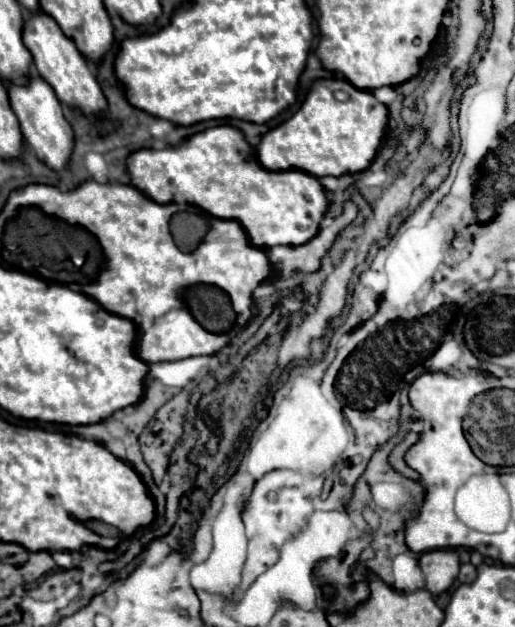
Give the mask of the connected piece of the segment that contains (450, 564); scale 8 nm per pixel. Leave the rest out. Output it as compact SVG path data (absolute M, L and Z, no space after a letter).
M427 551L419 557L419 567L425 575L425 589L441 595L459 573L459 555L457 551Z

